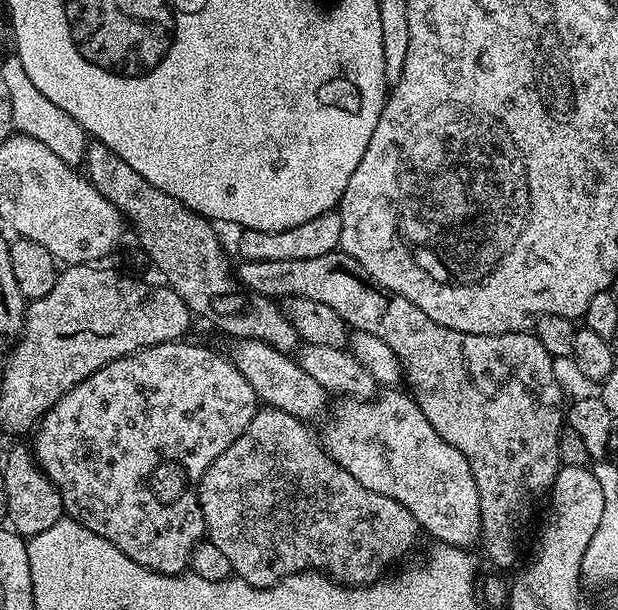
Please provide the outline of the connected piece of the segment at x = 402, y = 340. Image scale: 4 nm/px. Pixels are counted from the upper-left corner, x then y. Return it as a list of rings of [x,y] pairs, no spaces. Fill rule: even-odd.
[[[339,250],[322,254],[322,258],[298,258],[294,262],[245,260],[234,275],[254,296],[297,296],[323,302],[330,310],[338,310],[349,329],[374,334],[374,338],[382,338],[382,342],[394,350],[406,384],[408,380],[410,395],[422,414],[426,414],[426,422],[470,462],[474,483],[478,486],[479,543],[484,544],[489,562],[496,568],[510,567],[520,556],[520,539],[532,520],[536,503],[549,495],[560,470],[560,431],[566,428],[566,399],[552,365],[554,357],[538,342],[535,331],[466,334],[462,330],[450,330],[426,318],[426,314],[422,314],[414,302],[402,298],[402,294],[380,287],[357,260]]]

